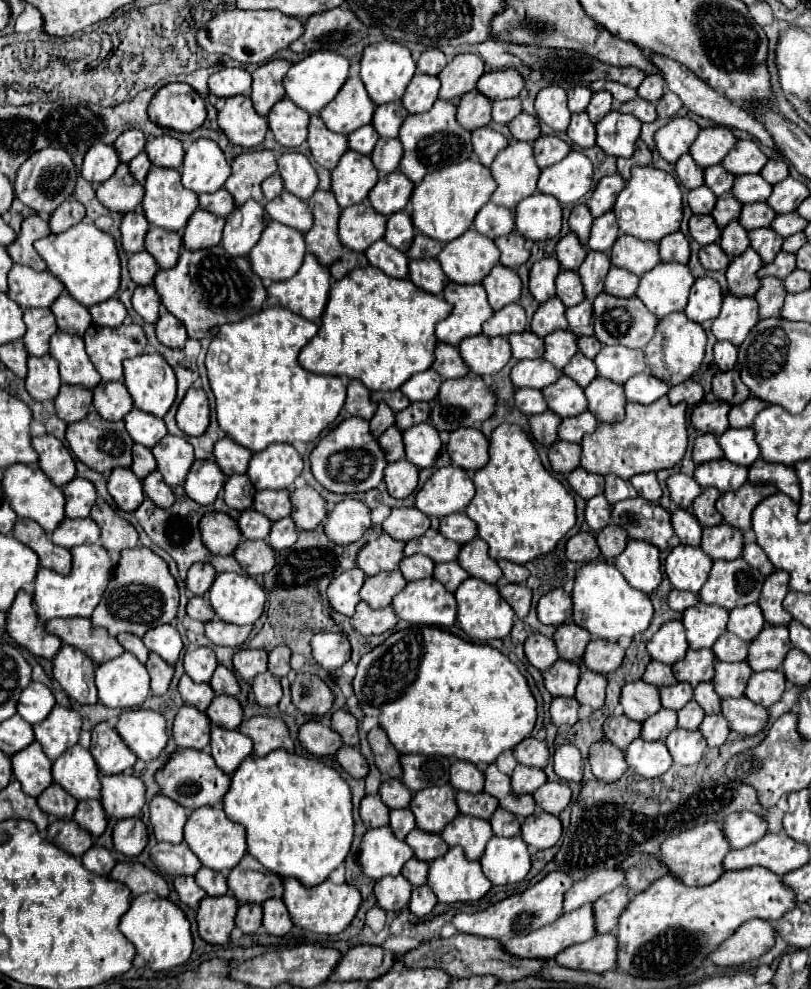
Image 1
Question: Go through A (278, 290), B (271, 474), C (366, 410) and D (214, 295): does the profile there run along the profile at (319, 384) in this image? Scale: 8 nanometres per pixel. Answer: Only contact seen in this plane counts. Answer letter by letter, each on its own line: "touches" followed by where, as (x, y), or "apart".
A: touches (296, 312)
B: touches (271, 444)
C: touches (345, 397)
D: touches (235, 321)

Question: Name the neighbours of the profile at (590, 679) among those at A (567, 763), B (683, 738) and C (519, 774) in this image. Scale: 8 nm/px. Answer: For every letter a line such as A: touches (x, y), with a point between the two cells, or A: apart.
A: apart
B: apart
C: apart

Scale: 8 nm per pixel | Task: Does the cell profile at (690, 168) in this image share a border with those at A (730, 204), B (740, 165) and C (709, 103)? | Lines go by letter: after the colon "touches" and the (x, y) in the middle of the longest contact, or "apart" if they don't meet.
A: apart
B: apart
C: apart

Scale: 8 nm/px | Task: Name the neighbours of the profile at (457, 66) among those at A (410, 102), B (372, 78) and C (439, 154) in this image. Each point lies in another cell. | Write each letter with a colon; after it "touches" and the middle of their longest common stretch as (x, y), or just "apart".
A: touches (440, 86)
B: apart
C: touches (444, 99)

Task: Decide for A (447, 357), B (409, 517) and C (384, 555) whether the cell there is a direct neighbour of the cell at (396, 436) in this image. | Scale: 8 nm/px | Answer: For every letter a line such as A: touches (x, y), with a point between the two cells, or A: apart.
A: apart
B: apart
C: apart

